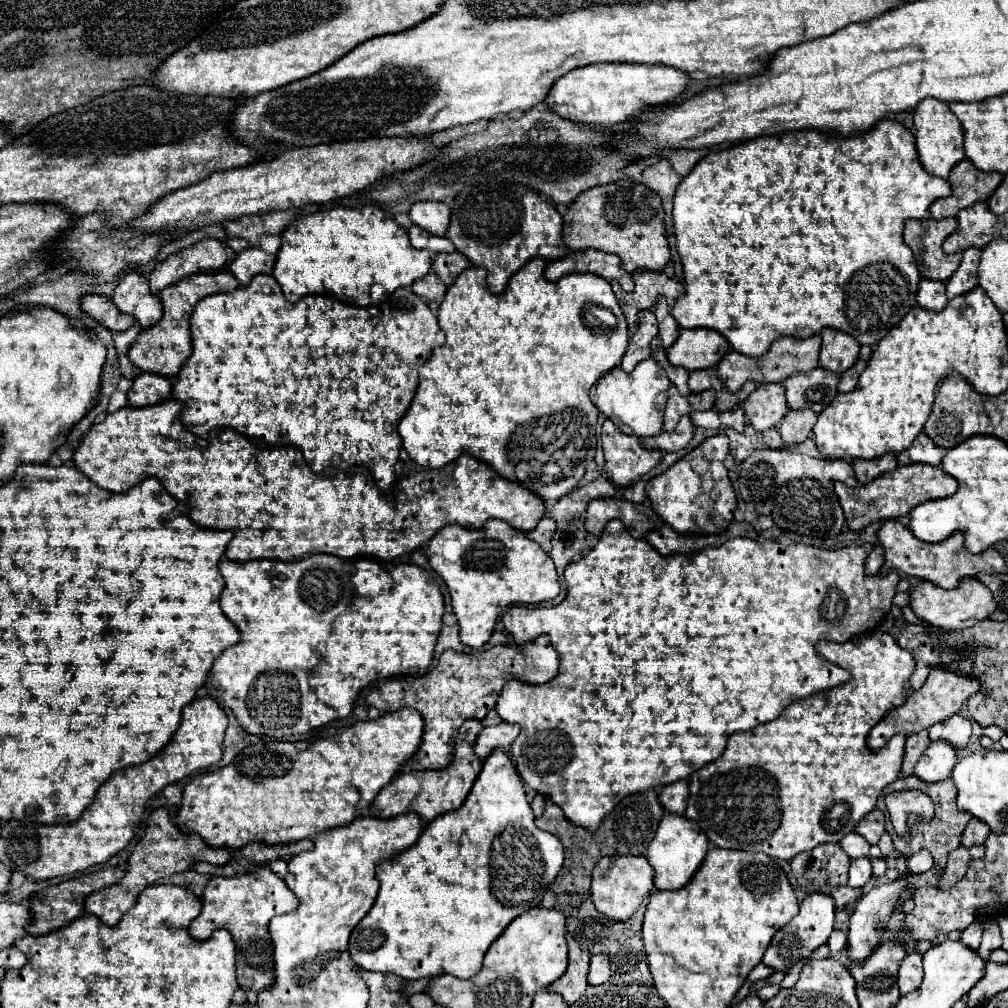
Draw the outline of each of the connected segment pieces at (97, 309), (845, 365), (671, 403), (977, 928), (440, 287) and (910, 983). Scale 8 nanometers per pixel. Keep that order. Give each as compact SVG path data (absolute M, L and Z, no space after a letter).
M87 295L83 297L81 301L81 307L83 311L95 319L97 323L101 323L103 327L107 327L109 331L125 331L133 325L133 319L131 315L125 315L125 313L119 313L113 305L111 299L107 297L97 297L97 295Z
M825 327L821 331L821 339L823 339L823 343L821 343L819 365L823 369L841 375L857 361L861 345L853 337L849 337L847 333Z
M671 385L671 387L669 387L669 401L667 401L667 407L665 407L665 425L663 425L663 429L665 429L665 431L675 429L679 417L681 417L681 415L687 415L687 413L691 413L691 411L693 411L693 409L691 409L689 399L683 397L683 395L679 395L679 391Z
M979 923L979 925L969 925L969 927L961 933L959 941L963 941L963 945L967 945L969 949L977 951L979 945L981 945L981 933L983 933L983 925L981 925L981 923Z
M433 271L427 273L425 277L421 277L419 281L415 281L411 289L433 309L433 313L437 313L437 309L439 309L443 297L445 297L445 293L447 293L445 283L441 283L439 277L437 277Z
M909 953L899 967L899 989L901 993L911 993L915 987L921 985L923 979L923 963L921 963L921 953Z

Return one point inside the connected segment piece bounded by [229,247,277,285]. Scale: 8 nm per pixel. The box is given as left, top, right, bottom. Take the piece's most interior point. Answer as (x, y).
(252, 261)

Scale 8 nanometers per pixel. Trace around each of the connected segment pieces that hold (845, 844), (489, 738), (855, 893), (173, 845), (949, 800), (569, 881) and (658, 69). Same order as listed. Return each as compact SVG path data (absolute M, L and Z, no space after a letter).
M849 833L849 835L845 835L841 841L839 841L839 845L855 859L855 857L859 857L859 855L869 855L869 843L859 835L859 833Z
M499 723L495 727L485 727L475 743L475 753L479 759L485 759L495 749L509 749L511 741L515 741L519 735L519 725L511 723Z
M845 885L845 887L835 887L835 889L831 891L831 897L835 899L837 909L843 909L845 905L857 901L861 895L863 895L861 889L851 889L849 885Z
M159 807L147 819L145 835L129 857L129 871L125 873L125 877L107 889L93 891L85 899L85 911L97 915L105 925L115 925L123 917L123 913L127 913L127 909L131 909L131 905L137 899L137 893L141 893L145 887L153 885L157 879L191 869L195 861L227 865L231 861L231 851L227 847L211 847L195 833L181 833L179 827L171 821L169 811L165 807Z
M909 775L909 777L899 777L897 781L893 781L893 783L885 789L885 793L879 797L879 801L877 801L877 807L879 807L879 809L885 813L885 817L887 817L887 821L885 821L887 827L891 827L891 821L889 821L889 811L887 811L887 807L885 807L885 795L887 795L887 793L893 793L893 791L909 791L909 789L919 789L919 791L931 795L931 799L933 799L933 803L935 803L935 817L933 817L933 821L923 823L923 827L917 831L917 835L913 835L909 841L899 839L897 835L891 835L891 837L893 837L893 845L895 845L895 849L897 849L903 857L909 857L909 855L917 853L919 849L929 849L929 851L933 853L935 863L937 863L939 867L945 867L949 853L961 845L961 835L963 835L965 825L967 825L969 819L971 819L971 813L957 809L957 805L955 805L957 789L955 789L951 777L945 779L945 781L939 781L939 783L927 783L927 781L921 781L917 775Z
M647 789L643 793L633 793L617 801L615 809L601 821L599 829L595 833L589 833L587 829L567 821L559 805L555 805L551 799L545 799L545 809L539 819L535 819L535 825L539 829L545 829L549 833L555 833L559 841L565 847L565 865L559 871L557 879L551 883L553 893L579 893L583 897L589 895L589 883L591 883L591 871L599 857L605 855L645 855L647 845L651 837L655 835L655 829L663 817L663 805L657 799L657 793L653 789Z
M593 63L593 65L577 67L565 73L563 77L559 77L551 85L545 103L553 113L557 113L563 119L585 125L615 127L619 123L637 117L647 105L675 101L687 83L689 77L683 71L665 65Z

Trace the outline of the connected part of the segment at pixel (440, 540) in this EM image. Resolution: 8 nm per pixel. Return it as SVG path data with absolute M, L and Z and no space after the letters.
M489 519L481 529L443 527L429 541L427 557L449 589L461 641L475 649L489 641L497 617L507 605L549 601L561 591L553 559L535 541L527 539L523 531L501 519Z

